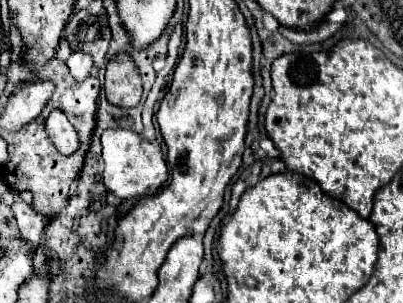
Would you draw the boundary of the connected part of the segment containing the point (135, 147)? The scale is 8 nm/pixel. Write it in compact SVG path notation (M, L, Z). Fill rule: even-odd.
M106 129L102 133L102 159L104 159L104 185L120 199L136 199L154 195L168 179L168 167L162 149L146 141L142 135L128 129Z

